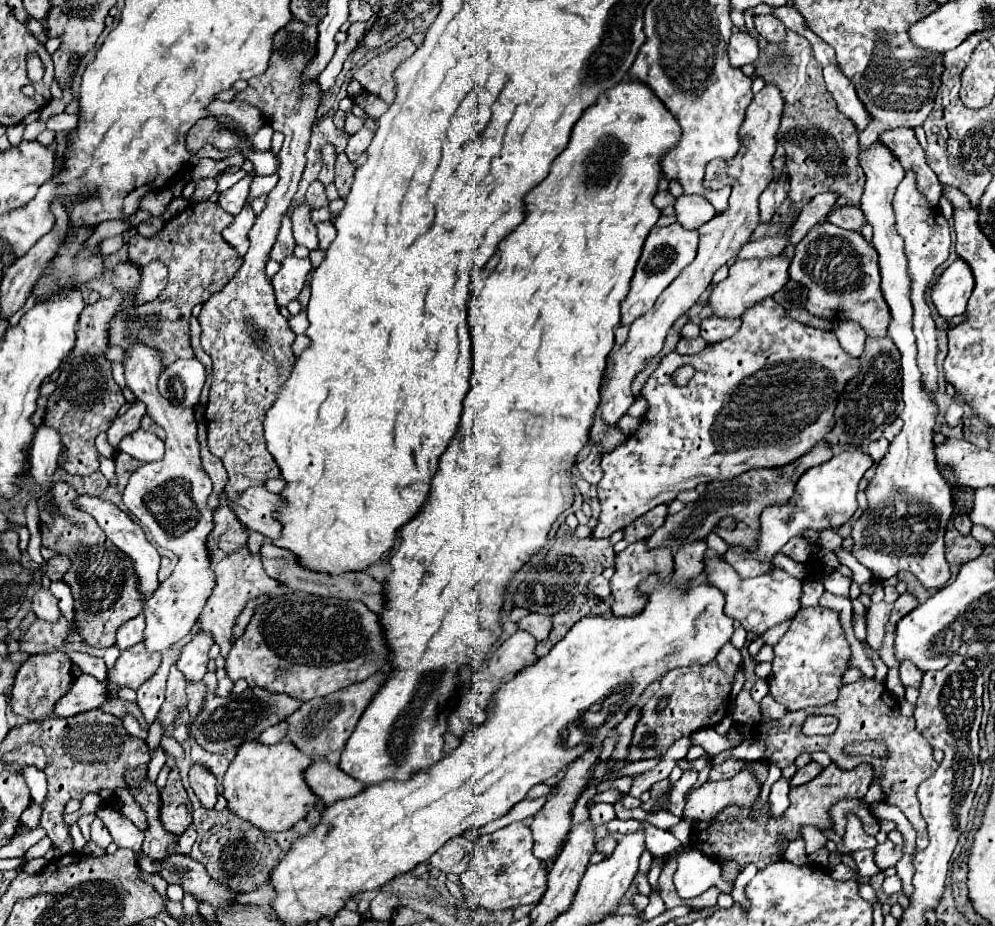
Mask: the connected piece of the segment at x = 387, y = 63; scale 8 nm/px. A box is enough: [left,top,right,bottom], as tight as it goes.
[353,39,417,105]

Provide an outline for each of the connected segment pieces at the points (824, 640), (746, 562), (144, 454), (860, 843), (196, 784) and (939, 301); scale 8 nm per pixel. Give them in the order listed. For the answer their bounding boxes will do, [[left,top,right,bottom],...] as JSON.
[[767,607,849,711],[723,451,873,577],[119,429,165,463],[843,813,877,851],[189,765,217,807],[931,257,975,321]]

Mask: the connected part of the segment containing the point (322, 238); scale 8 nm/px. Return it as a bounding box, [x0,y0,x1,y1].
[317,221,335,251]

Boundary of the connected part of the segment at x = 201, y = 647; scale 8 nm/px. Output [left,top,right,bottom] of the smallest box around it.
[177,631,213,681]

